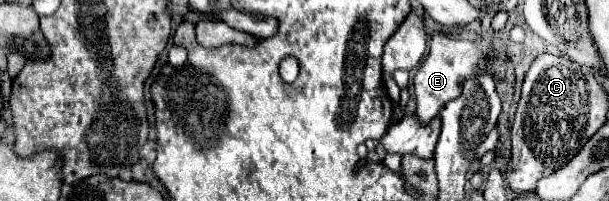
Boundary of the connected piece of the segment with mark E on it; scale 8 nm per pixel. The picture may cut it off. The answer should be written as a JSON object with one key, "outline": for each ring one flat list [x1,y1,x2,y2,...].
{"outline":[[497,32,483,34,475,42,453,40,453,38,447,38,443,34,433,34,431,46,429,46,429,56,421,64,421,68,417,70,415,80,413,80,415,98,417,98,415,116,419,118,419,124,427,126,449,100,457,98,461,94,461,82,465,78,469,78,475,68,477,70,485,70,487,68,489,72,493,72,495,78,503,78,505,62,507,62,505,46,503,46,503,40,501,40,501,36]]}

